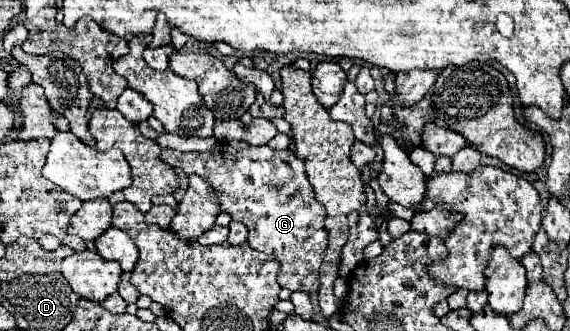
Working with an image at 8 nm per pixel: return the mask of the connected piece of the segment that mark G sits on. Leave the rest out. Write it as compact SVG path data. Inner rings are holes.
M219 144L207 152L163 148L161 158L173 168L201 176L217 190L221 210L249 228L249 246L279 260L281 272L277 282L281 288L303 290L309 294L319 290L319 266L327 248L327 232L323 226L327 212L315 200L301 158L291 150L273 150L269 146L235 150L229 144Z

